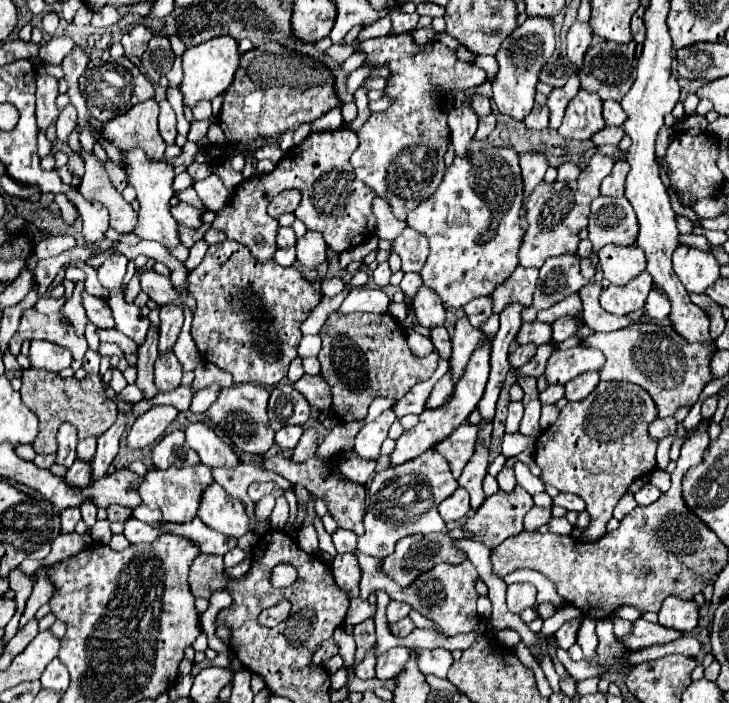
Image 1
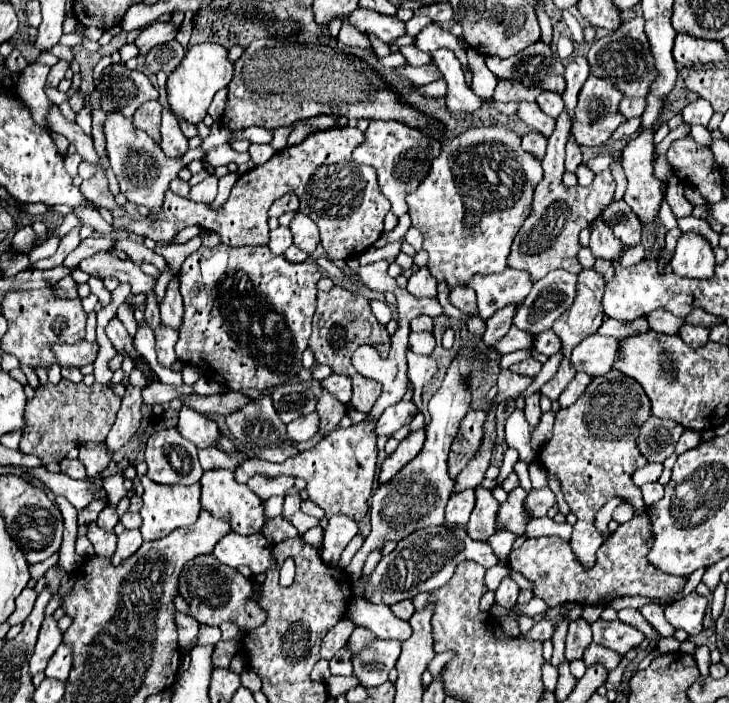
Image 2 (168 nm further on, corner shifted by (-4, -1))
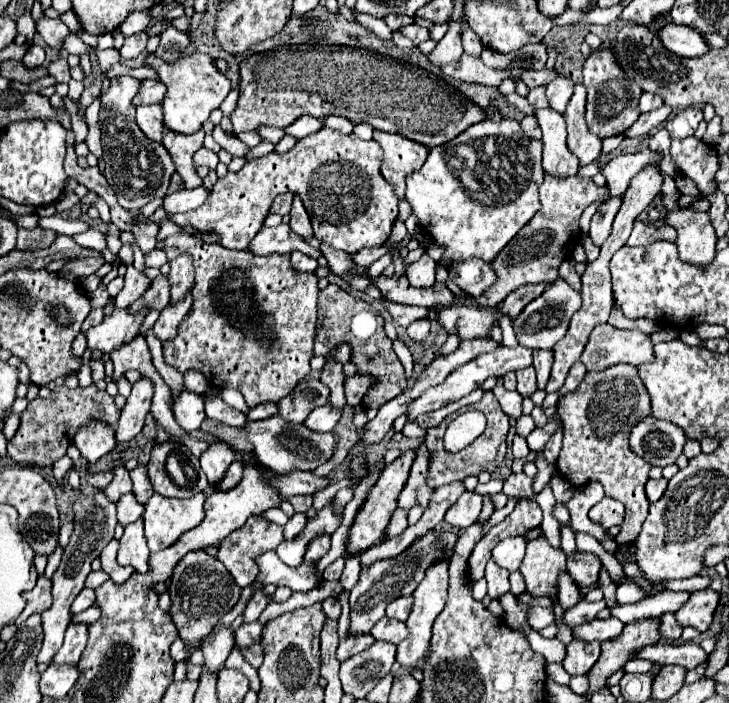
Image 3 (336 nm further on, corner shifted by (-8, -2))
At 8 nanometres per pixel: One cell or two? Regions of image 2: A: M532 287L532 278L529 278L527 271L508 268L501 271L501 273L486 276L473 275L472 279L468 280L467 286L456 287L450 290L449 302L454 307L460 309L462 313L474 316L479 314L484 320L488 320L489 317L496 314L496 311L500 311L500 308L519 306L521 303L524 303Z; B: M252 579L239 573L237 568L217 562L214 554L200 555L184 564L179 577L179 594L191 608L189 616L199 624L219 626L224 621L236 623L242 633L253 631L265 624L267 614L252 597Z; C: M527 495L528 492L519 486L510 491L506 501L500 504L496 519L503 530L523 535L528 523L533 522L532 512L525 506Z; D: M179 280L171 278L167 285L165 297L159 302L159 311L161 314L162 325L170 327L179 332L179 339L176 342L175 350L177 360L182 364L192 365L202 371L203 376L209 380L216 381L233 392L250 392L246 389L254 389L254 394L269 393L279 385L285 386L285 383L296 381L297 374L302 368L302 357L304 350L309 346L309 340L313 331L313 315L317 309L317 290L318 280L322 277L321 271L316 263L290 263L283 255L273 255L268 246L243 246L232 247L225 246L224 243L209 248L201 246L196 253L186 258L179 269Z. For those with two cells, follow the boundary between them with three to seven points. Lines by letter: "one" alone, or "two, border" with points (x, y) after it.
A: two, border (466, 286), (469, 286), (475, 292), (476, 309), (479, 313)
B: one
C: one
D: two, border (179, 280), (178, 288), (183, 302), (183, 316), (178, 328), (179, 331)

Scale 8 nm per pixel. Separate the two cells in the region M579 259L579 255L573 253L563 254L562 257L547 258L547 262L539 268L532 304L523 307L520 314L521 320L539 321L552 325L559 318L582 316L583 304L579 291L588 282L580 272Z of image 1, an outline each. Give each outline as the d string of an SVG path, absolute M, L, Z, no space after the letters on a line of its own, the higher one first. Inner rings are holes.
M573 253L547 258L547 262L539 268L532 304L523 307L521 320L537 321L537 314L540 311L551 308L563 298L587 285L588 282L580 272L579 259L579 255Z
M579 291L573 292L562 301L547 310L542 310L537 314L537 321L552 325L555 320L563 317L582 316L583 304Z

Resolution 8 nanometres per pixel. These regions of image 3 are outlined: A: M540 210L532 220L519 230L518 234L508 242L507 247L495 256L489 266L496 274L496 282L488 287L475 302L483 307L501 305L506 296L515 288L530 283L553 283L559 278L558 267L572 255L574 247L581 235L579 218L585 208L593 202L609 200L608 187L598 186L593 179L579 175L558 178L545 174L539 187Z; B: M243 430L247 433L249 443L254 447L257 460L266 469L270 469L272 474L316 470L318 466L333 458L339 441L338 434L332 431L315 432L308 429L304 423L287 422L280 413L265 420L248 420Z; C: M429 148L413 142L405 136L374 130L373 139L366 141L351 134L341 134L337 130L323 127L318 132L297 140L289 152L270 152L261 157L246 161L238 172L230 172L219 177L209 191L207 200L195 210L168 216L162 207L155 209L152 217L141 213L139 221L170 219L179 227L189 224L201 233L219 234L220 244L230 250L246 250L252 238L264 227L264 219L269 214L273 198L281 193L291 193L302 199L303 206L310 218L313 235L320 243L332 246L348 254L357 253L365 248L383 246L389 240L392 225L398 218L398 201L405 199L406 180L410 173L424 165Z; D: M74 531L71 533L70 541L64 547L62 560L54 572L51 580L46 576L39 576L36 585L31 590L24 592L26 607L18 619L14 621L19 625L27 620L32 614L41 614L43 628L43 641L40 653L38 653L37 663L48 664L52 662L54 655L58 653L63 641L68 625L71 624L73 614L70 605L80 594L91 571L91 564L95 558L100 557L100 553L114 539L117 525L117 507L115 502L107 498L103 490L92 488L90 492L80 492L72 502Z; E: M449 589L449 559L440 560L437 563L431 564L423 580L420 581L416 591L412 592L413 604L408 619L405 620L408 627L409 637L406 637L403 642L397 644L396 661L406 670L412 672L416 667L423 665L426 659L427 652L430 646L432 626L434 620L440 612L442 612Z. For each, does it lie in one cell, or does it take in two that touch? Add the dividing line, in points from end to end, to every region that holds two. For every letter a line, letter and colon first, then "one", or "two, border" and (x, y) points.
A: one
B: one
C: two, border (372, 139), (382, 150), (381, 176), (399, 199)
D: two, border (51, 580), (51, 606), (40, 613)
E: one

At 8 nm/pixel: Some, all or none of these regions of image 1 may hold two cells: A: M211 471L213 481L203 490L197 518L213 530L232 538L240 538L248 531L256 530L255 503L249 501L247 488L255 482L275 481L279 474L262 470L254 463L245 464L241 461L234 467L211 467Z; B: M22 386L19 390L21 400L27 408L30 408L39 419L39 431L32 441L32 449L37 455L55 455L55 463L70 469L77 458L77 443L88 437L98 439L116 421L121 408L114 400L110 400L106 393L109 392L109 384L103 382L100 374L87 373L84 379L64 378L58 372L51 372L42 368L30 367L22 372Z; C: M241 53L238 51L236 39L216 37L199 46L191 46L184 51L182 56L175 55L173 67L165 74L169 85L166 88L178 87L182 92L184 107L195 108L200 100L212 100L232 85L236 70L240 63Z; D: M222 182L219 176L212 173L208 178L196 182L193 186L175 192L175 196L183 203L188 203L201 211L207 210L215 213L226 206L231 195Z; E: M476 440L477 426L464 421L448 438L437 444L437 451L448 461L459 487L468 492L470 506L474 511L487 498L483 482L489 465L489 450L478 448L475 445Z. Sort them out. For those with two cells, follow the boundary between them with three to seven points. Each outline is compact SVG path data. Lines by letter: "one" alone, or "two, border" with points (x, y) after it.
A: two, border (213, 481), (218, 482), (244, 504), (248, 516), (249, 530)
B: two, border (78, 441), (75, 428), (70, 423), (65, 422), (56, 433), (57, 450), (55, 455)
C: two, border (182, 56), (181, 69), (183, 76), (179, 86)
D: two, border (193, 186), (194, 193), (205, 209)
E: two, border (476, 446), (468, 462), (457, 478)

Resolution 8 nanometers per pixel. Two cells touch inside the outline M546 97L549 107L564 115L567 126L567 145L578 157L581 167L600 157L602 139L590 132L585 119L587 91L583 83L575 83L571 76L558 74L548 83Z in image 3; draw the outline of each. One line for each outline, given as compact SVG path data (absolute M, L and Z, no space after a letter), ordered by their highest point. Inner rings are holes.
M558 74L555 80L548 83L546 90L546 97L549 102L549 107L563 114L565 112L568 101L574 93L575 81L571 76L565 76L564 74Z
M575 83L574 93L563 112L567 126L567 145L578 157L581 167L600 157L602 139L590 132L585 119L587 91L583 83Z

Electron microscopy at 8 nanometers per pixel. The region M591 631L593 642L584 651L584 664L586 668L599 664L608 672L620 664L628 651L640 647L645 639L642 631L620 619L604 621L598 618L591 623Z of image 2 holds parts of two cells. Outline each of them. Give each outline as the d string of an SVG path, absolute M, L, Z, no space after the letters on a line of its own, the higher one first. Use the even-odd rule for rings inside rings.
M598 618L597 621L591 623L591 631L593 643L607 647L609 650L615 651L615 653L622 656L628 653L628 651L640 647L645 639L642 631L620 621L620 619L604 621Z
M593 643L585 649L583 654L584 664L586 668L590 668L593 664L603 666L608 672L616 668L623 659L622 655L618 655L615 651L609 650L607 647Z

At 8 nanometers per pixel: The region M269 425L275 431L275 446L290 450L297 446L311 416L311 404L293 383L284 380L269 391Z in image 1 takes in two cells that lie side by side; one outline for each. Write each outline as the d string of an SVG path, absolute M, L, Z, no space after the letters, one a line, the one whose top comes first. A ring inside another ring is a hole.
M284 380L269 391L269 425L277 431L288 425L305 425L311 416L311 404L293 383Z
M303 425L284 426L281 430L275 431L275 446L278 446L281 450L295 448L304 430L305 428Z

